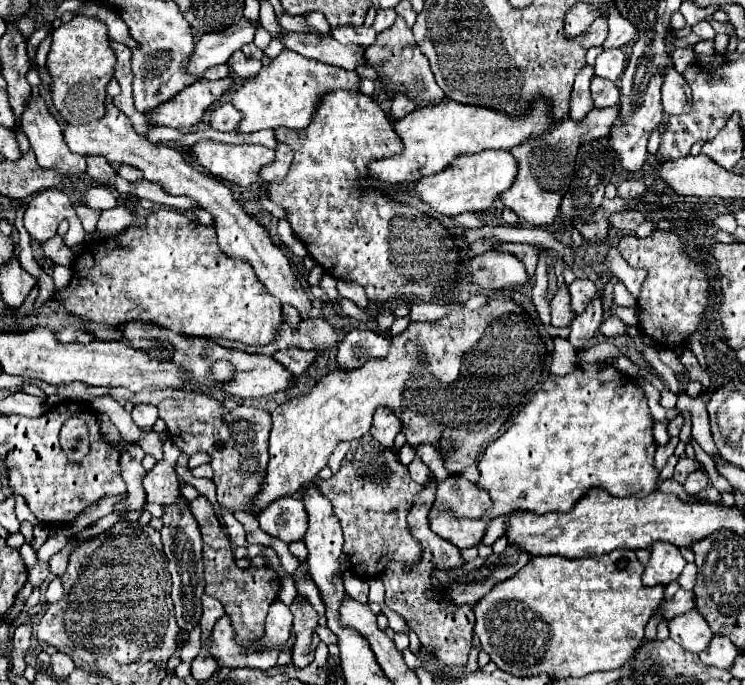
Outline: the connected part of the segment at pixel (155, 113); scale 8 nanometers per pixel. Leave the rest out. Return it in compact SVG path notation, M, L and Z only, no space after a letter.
M230 78L208 82L198 80L186 86L172 100L146 112L150 126L170 126L170 128L190 128L200 122L204 112L220 100L220 96L232 86Z

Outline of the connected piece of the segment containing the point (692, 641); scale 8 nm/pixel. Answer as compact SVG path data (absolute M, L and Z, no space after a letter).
M690 610L682 616L668 620L668 630L670 630L670 638L674 642L678 642L682 648L686 648L688 652L694 652L694 654L706 650L706 646L710 644L712 636L714 636L708 622L704 622L704 618L700 618L700 614L696 614L696 610Z

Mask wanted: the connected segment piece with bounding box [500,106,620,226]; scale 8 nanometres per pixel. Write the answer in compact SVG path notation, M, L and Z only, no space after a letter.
M618 106L602 110L594 108L580 122L572 122L570 118L560 120L556 122L556 126L552 126L552 130L548 130L548 134L540 134L540 138L528 138L528 142L514 146L510 152L512 156L516 156L518 174L516 182L508 190L504 190L504 194L500 194L502 204L506 208L512 208L520 218L534 226L550 226L558 214L562 196L568 192L568 186L572 182L576 150L580 148L580 142L594 142L598 138L604 138L618 114Z

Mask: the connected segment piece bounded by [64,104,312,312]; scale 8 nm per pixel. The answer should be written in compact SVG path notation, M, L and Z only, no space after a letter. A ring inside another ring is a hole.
M106 106L106 114L99 120L82 124L82 126L66 126L64 140L68 148L82 156L104 156L110 164L130 164L144 172L144 178L150 182L160 184L168 194L174 196L190 196L194 198L202 208L206 208L216 222L216 234L218 244L224 250L224 254L232 258L242 258L252 264L258 280L266 286L266 290L276 296L282 302L292 304L298 312L310 312L312 304L306 298L306 292L302 290L300 280L292 274L290 262L284 256L284 252L272 244L270 234L264 226L258 224L258 220L250 218L244 208L232 198L232 192L218 180L208 174L198 172L190 164L184 162L180 152L164 146L164 144L152 144L144 136L136 134L130 120L114 106Z

